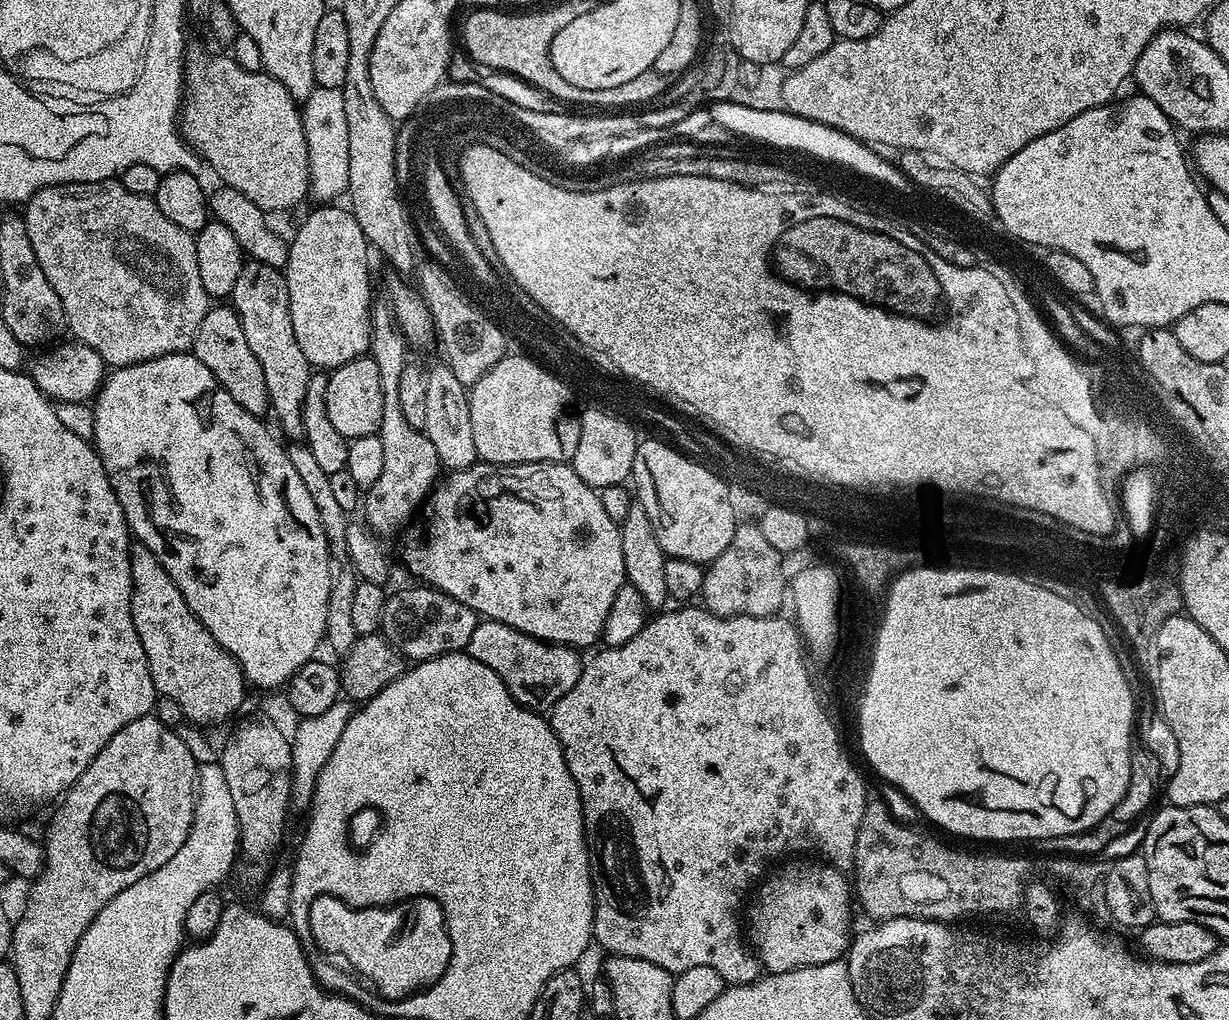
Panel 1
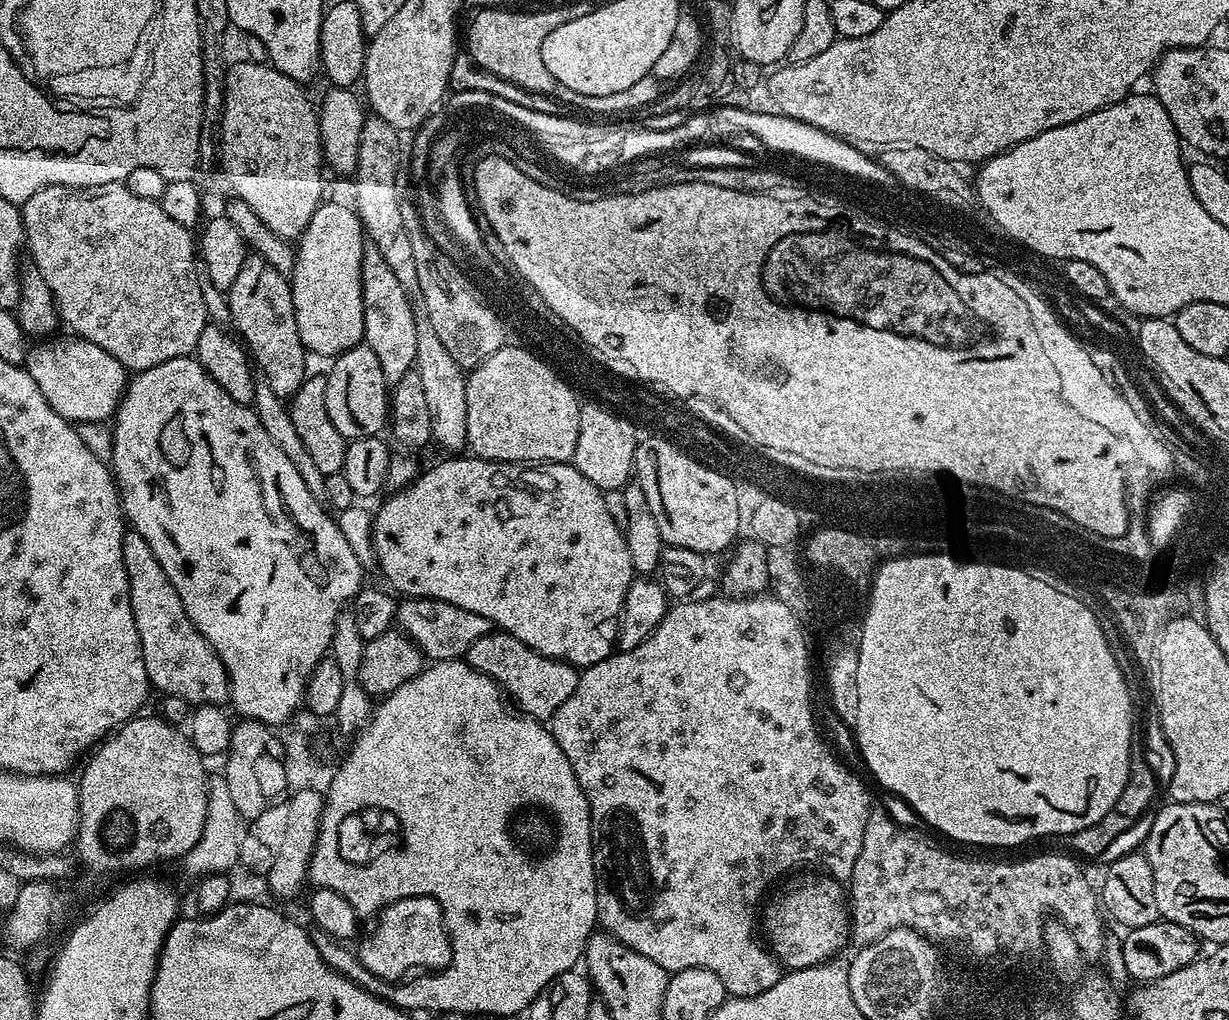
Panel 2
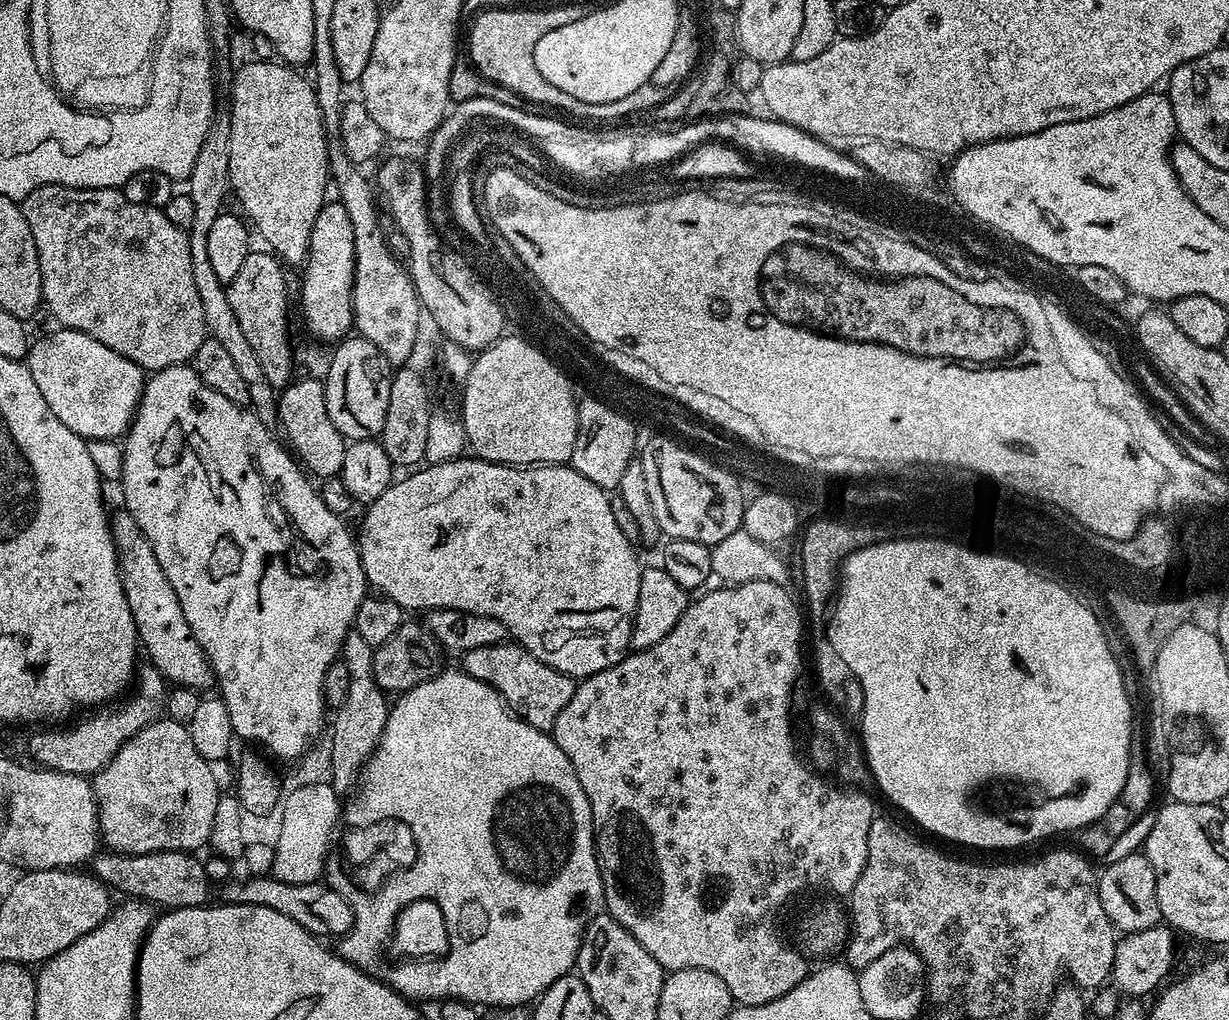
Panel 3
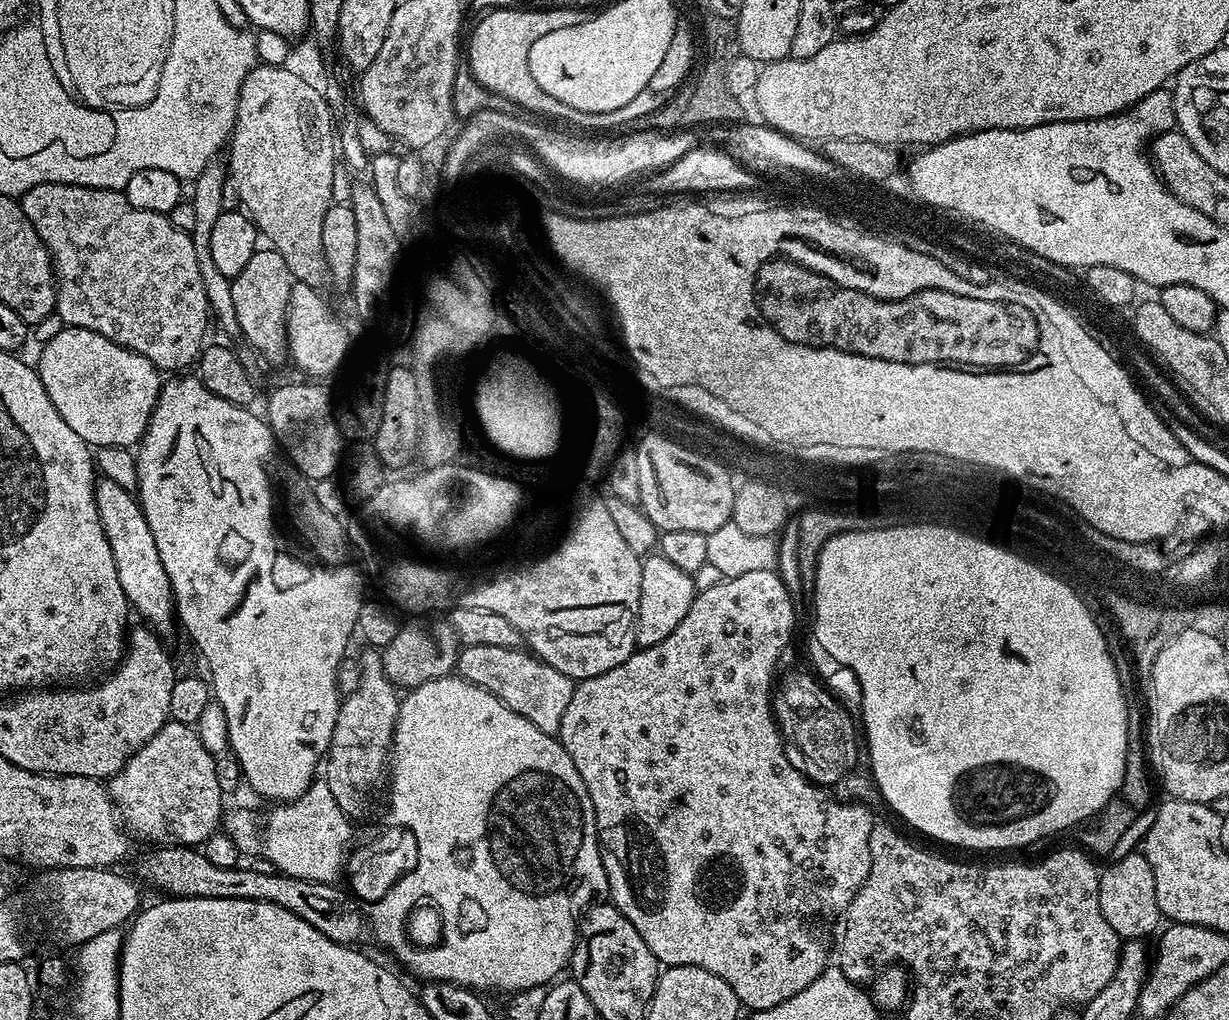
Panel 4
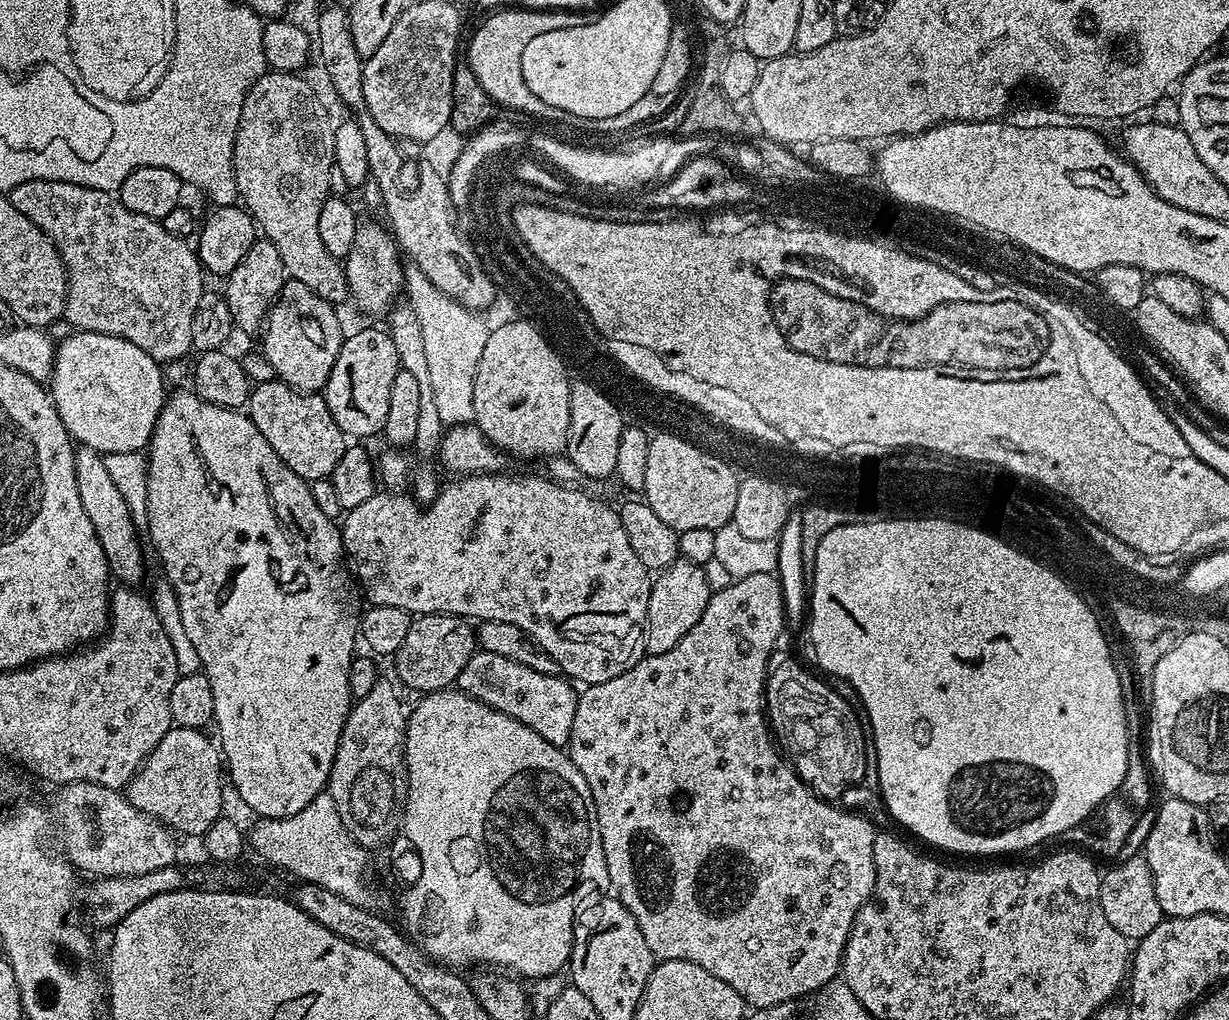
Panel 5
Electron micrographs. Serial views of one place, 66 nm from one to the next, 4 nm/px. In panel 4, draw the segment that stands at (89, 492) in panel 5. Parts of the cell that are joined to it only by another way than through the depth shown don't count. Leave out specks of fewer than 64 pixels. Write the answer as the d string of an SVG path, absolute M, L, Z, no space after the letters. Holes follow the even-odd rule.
M103 478L96 481L96 506L106 542L110 542L110 554L114 554L114 570L118 570L118 582L122 582L122 594L126 594L131 611L141 616L143 623L157 636L168 638L174 628L176 602L172 598L170 578L166 578L166 566L158 558L158 546L154 546L154 534L146 526L146 518L140 502L129 489Z

